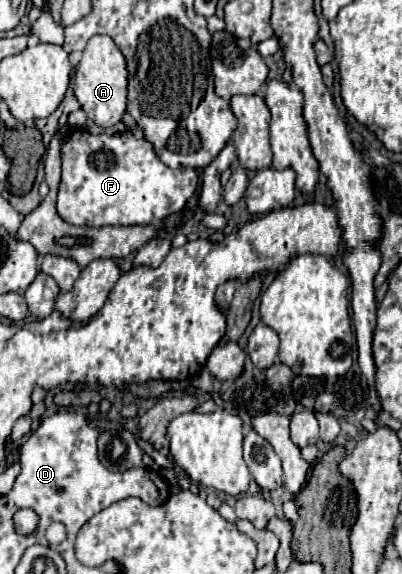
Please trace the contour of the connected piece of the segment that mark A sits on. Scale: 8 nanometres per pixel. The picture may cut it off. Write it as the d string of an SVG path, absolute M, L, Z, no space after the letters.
M97 34L87 42L81 62L75 70L73 92L87 118L93 120L97 126L115 126L123 118L127 106L127 64L109 36Z

